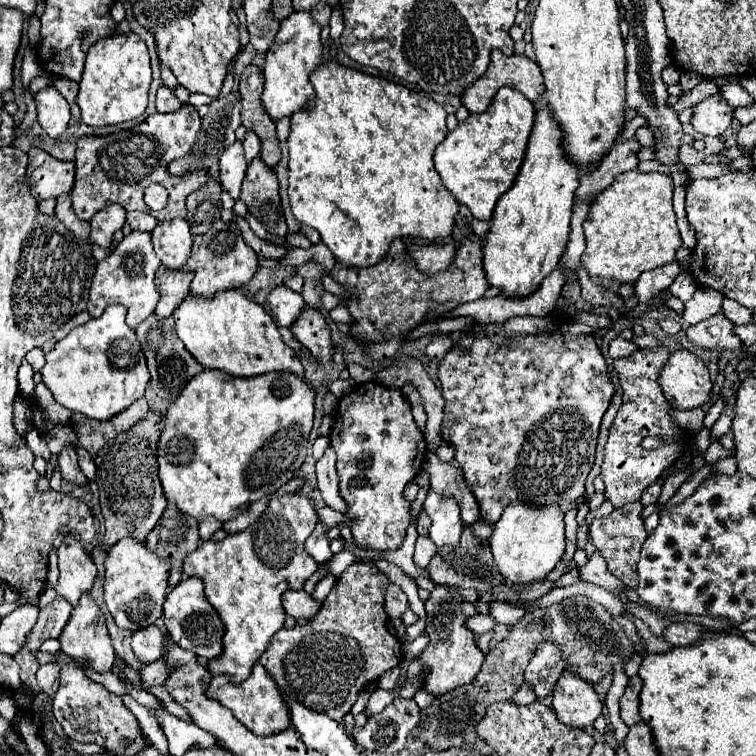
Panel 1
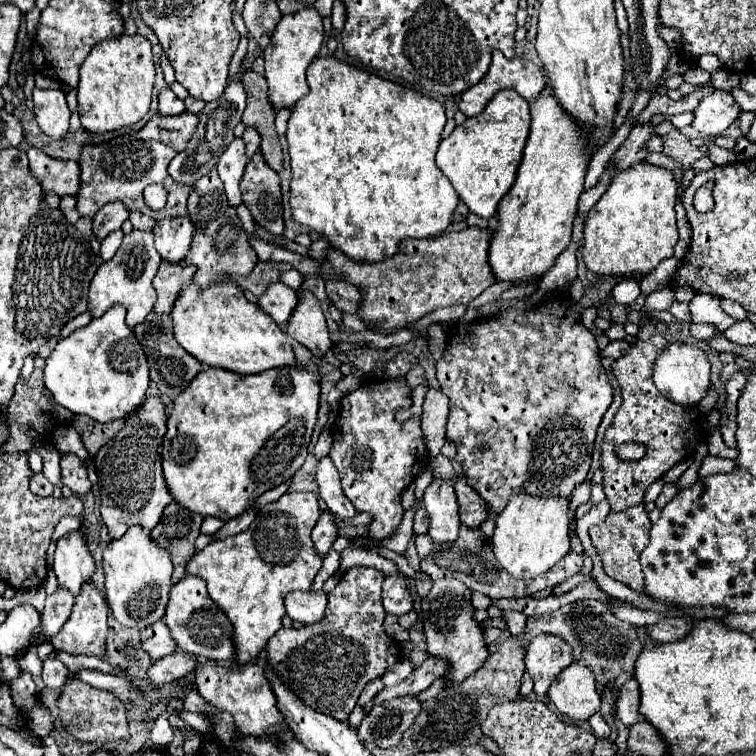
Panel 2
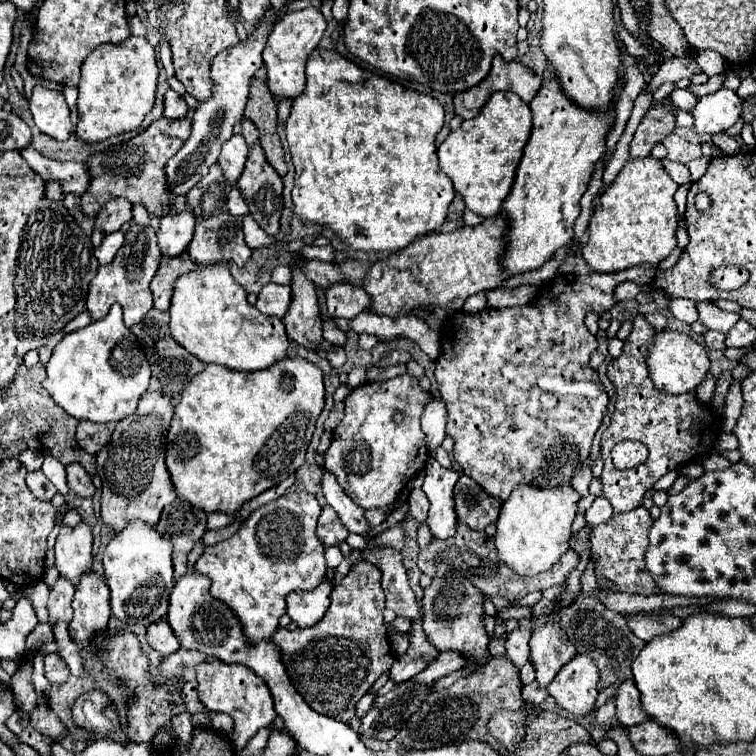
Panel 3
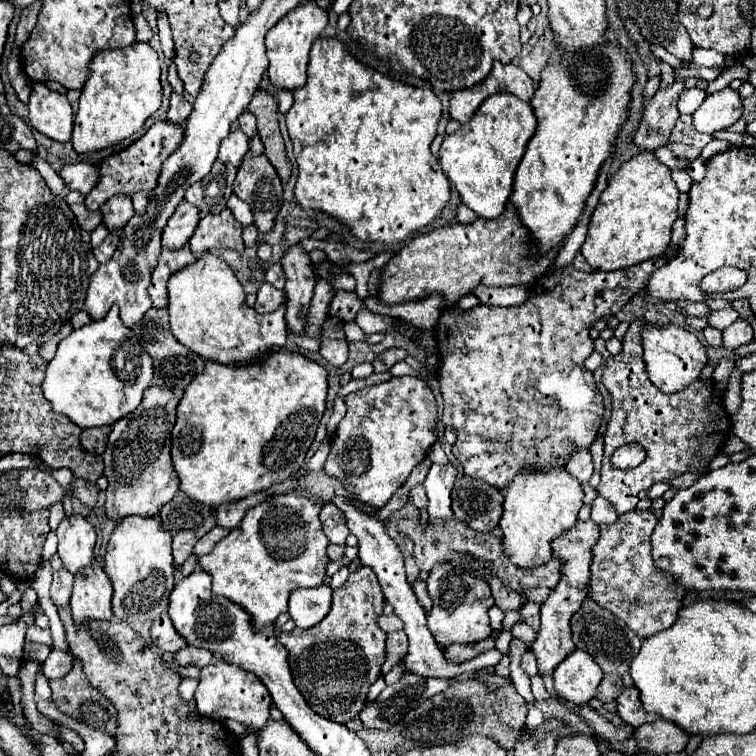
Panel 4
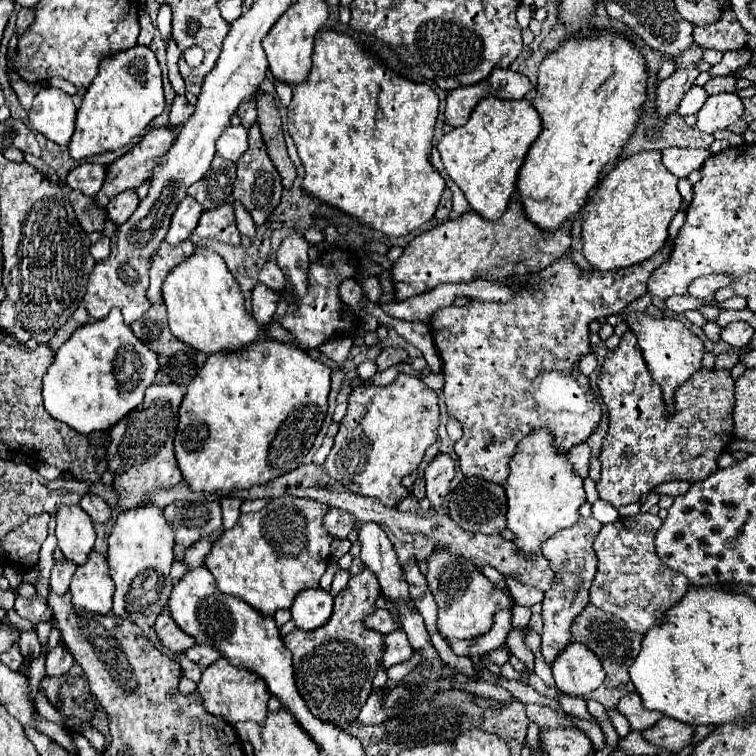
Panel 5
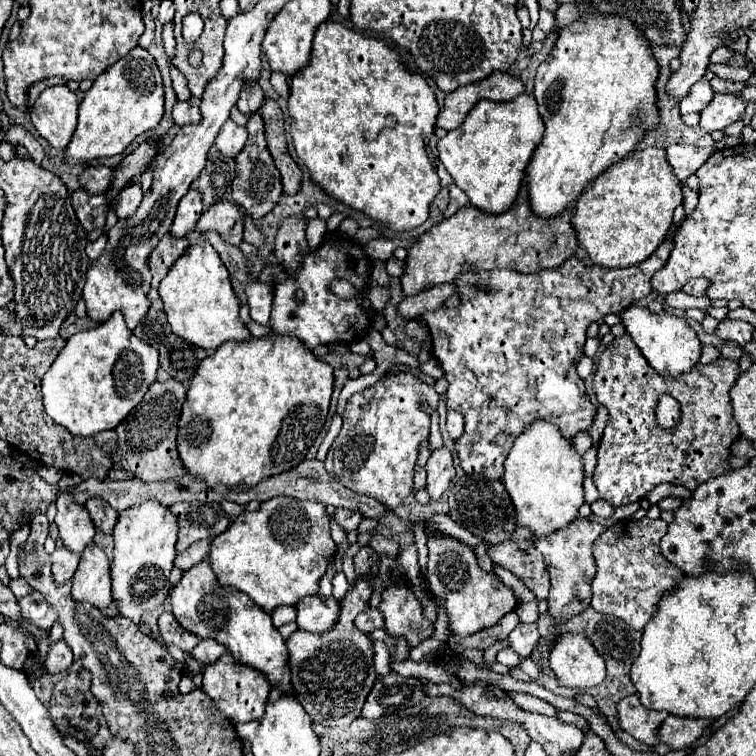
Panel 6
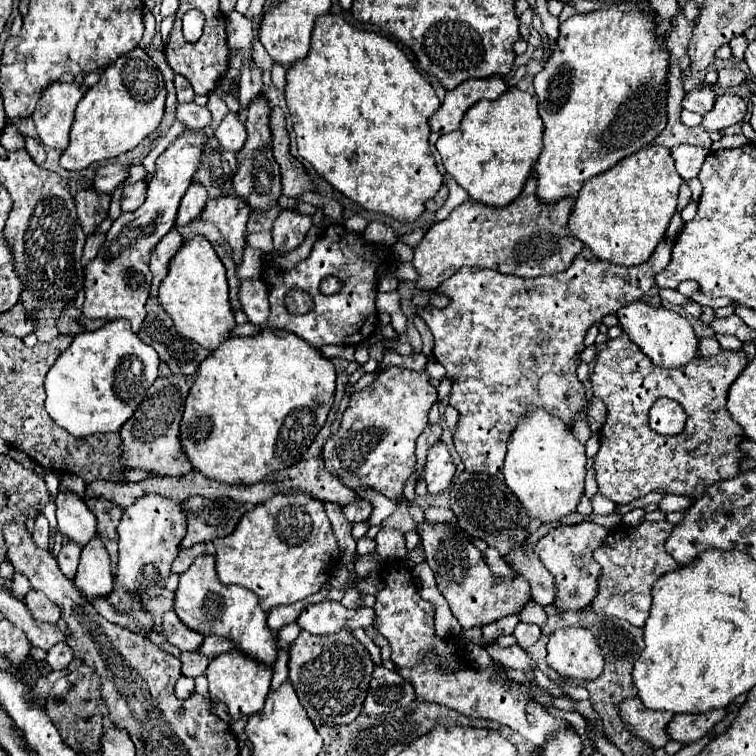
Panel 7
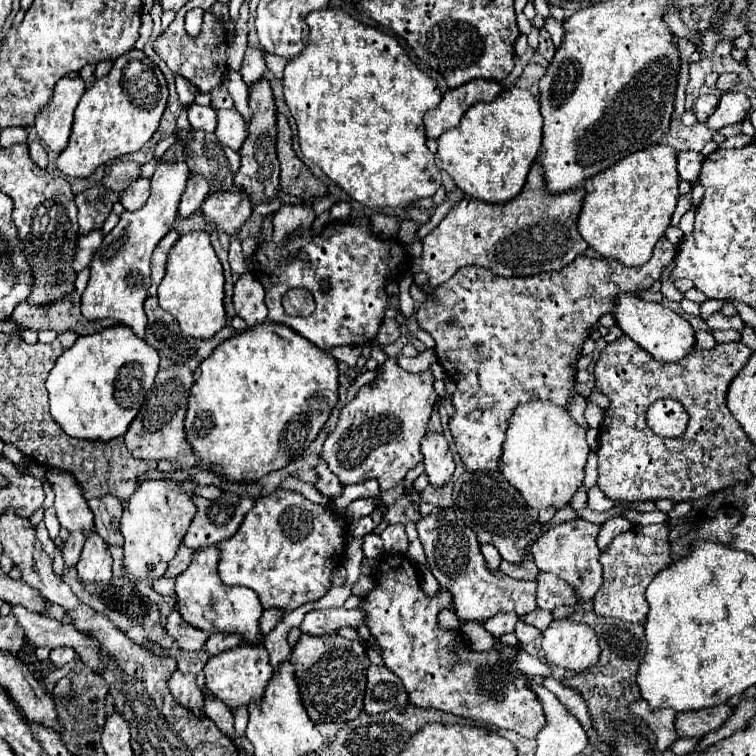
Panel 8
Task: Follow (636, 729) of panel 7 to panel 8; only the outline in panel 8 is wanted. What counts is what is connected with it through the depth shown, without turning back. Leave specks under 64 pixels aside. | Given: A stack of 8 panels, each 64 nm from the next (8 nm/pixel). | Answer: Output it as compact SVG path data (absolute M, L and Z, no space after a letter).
M636 700L628 706L628 714L640 718L648 726L648 730L654 732L656 748L660 752L668 750L670 744L678 740L678 734L674 730L674 718L676 718L674 710L652 710L646 700Z

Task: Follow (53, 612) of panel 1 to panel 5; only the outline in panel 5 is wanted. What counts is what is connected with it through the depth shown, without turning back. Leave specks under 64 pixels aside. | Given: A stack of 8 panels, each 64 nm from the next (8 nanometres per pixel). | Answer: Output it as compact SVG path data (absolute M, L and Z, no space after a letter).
M62 560L62 562L56 562L54 568L52 568L52 592L62 596L68 592L68 586L70 586L70 580L74 576L74 564L70 564L68 560Z

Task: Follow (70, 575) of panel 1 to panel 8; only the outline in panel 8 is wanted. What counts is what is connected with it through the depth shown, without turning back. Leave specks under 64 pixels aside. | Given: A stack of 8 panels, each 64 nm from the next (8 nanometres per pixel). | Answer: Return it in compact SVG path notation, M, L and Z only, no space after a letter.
M48 470L46 472L48 482L54 486L56 494L56 516L62 528L68 532L82 532L84 536L94 532L94 516L90 514L90 508L80 494L80 488L76 484L76 478L72 474L60 472L60 470Z

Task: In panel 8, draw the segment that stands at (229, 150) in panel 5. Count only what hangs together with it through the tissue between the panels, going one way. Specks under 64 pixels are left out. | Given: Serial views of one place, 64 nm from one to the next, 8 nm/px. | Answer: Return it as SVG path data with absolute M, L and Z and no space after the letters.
M232 108L232 110L218 110L218 126L214 134L224 146L238 152L242 148L242 142L246 140L248 130L244 118Z

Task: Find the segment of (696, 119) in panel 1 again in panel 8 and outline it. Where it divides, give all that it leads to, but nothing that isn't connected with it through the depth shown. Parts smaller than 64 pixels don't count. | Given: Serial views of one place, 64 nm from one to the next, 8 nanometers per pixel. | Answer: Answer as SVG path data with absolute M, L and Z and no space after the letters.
M724 92L720 96L718 108L714 110L714 114L710 114L710 118L706 120L706 126L710 130L720 130L724 126L742 122L750 112L750 100L746 94L742 92Z

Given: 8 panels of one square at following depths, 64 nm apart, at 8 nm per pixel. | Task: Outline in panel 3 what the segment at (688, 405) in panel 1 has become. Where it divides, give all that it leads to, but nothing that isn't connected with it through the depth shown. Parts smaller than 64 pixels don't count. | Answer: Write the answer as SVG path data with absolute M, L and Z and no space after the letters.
M660 332L654 340L654 346L650 346L648 356L648 368L650 368L650 380L660 392L666 394L686 394L694 392L706 378L710 370L710 360L706 350L690 336L680 332Z

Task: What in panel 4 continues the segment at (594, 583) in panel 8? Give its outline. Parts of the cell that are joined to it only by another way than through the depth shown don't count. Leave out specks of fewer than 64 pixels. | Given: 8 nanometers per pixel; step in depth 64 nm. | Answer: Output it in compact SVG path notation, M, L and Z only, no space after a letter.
M586 520L586 522L576 522L574 528L570 528L562 538L556 538L552 542L554 556L562 558L566 562L566 566L562 570L562 578L560 578L558 586L552 590L550 598L540 608L542 626L540 626L536 640L530 646L538 660L538 670L542 676L552 676L554 668L568 654L572 654L576 650L572 636L570 636L570 616L574 614L574 610L578 610L578 606L586 598L584 588L590 580L590 560L592 560L592 546L596 544L596 538L598 538L598 524L594 520Z

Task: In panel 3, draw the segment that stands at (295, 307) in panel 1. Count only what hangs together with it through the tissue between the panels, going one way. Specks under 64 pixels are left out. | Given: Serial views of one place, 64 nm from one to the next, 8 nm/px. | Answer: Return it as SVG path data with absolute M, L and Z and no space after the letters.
M270 282L258 294L256 308L262 314L284 318L286 310L290 308L290 302L292 302L292 290L290 290L290 286L280 286L280 284Z

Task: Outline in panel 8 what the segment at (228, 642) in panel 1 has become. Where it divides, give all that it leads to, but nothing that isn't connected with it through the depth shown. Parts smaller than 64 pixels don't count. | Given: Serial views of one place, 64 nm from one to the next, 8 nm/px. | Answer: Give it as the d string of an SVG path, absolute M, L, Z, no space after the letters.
M280 488L266 498L258 498L256 506L246 514L238 532L226 542L218 544L218 550L220 550L218 574L220 574L220 580L228 586L252 588L258 594L264 610L282 608L290 612L306 602L322 598L330 590L332 586L330 574L336 566L340 566L344 558L344 546L346 546L344 542L346 538L342 536L340 526L324 506L306 500L300 492Z

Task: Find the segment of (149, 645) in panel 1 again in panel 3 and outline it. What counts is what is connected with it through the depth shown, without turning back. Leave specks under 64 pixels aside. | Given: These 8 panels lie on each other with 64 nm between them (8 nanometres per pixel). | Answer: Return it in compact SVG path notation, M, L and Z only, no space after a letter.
M160 618L158 622L152 622L152 624L148 626L146 640L148 640L148 644L150 644L160 656L174 654L174 652L180 648L180 642L178 642L178 638L174 636L174 632L170 630L170 624L166 622L166 618Z

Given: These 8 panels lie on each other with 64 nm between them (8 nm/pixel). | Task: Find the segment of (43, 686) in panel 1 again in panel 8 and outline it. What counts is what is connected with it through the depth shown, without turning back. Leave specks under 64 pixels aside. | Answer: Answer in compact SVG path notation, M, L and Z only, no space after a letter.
M58 646L58 648L52 648L52 650L50 650L50 662L52 662L56 668L72 662L74 658L76 658L76 654L74 654L74 650L70 650L68 646Z

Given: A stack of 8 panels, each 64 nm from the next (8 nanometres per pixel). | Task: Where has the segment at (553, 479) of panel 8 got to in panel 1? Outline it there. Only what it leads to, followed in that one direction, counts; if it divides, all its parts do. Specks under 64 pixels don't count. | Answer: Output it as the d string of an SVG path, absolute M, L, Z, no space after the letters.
M514 502L504 510L498 524L494 524L494 532L488 542L494 554L494 562L508 584L538 582L546 578L546 574L550 574L550 570L560 562L566 546L562 516L564 514L558 510L558 506L532 508L520 502Z

